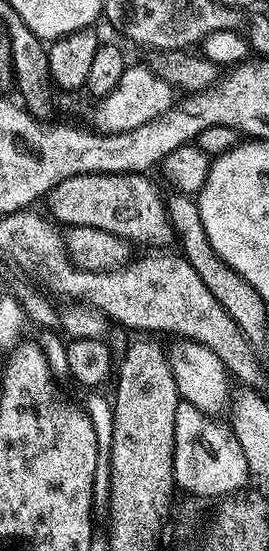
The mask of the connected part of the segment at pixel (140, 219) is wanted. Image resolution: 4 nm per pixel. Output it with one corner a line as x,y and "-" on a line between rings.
87,173
62,179
46,198
47,212
61,226
98,227
110,235
118,235
129,243
168,247
174,241
172,220
168,216
165,194
156,190
151,176
142,173

